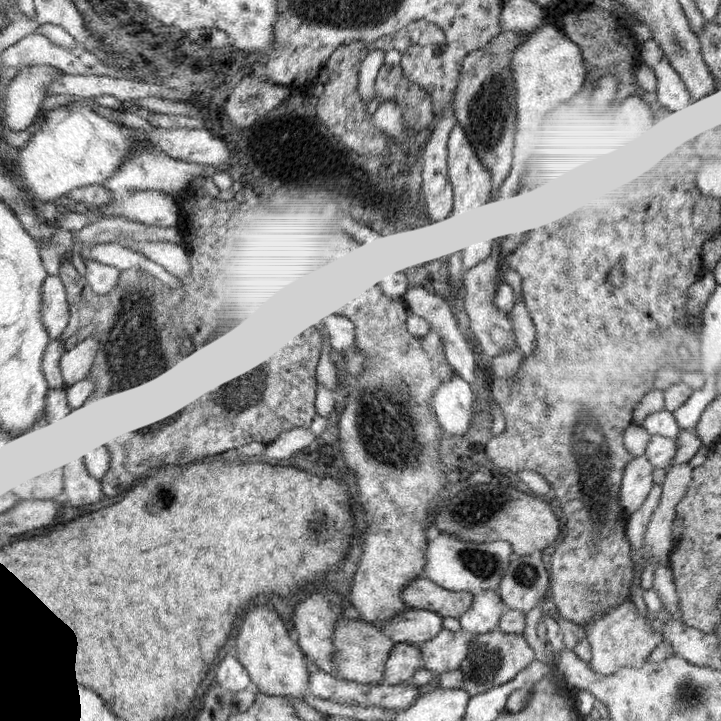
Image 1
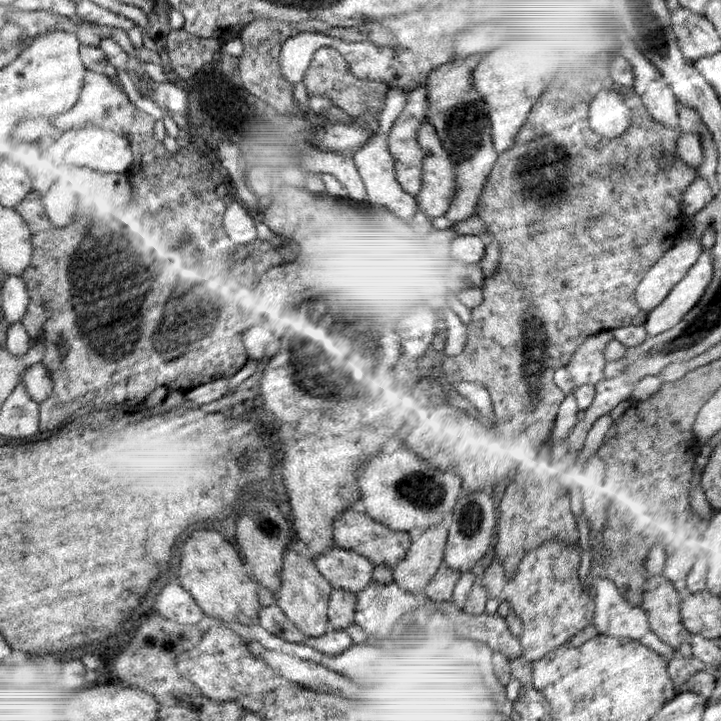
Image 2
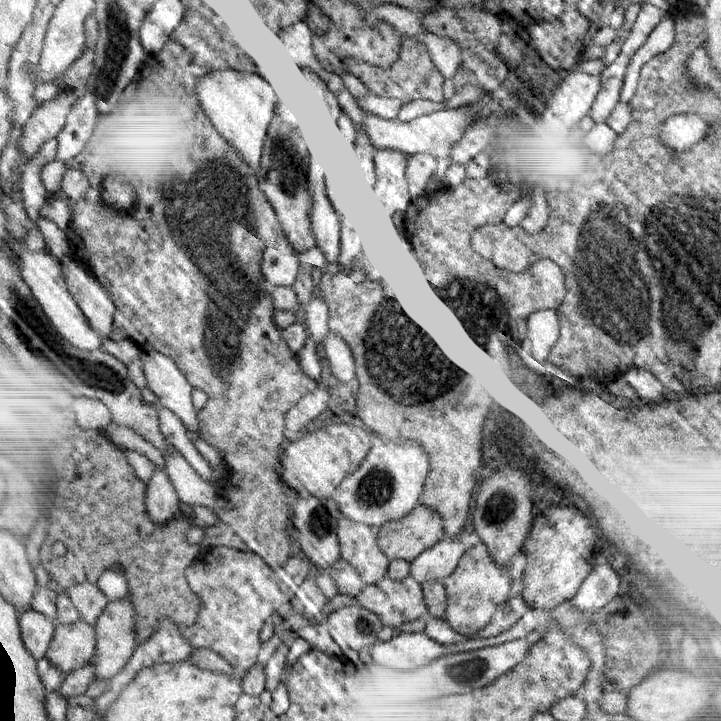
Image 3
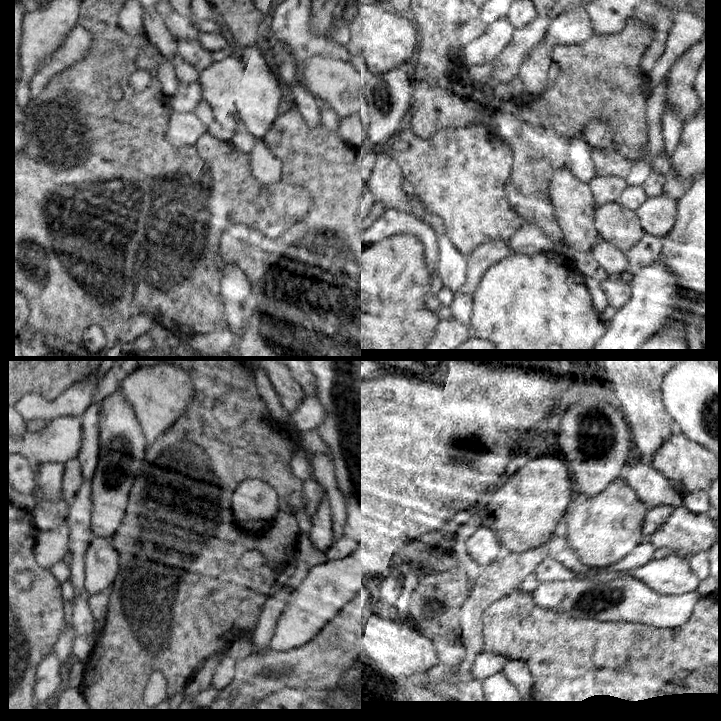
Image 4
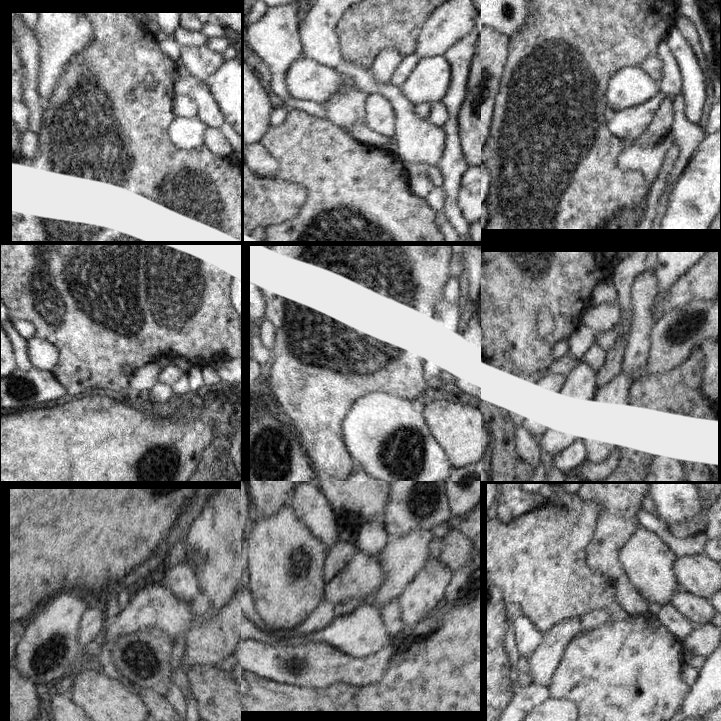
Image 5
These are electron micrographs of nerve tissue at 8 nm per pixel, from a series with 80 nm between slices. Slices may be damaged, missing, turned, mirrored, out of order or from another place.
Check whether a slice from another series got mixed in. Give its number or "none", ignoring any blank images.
none

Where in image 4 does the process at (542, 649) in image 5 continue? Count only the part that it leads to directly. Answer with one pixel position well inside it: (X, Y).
(482, 257)

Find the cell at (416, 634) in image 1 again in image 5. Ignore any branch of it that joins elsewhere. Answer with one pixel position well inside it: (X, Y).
(313, 506)

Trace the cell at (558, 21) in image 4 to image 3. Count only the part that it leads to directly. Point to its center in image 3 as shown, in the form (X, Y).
(123, 439)

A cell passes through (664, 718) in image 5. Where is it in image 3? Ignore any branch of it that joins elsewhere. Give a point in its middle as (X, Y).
(171, 717)

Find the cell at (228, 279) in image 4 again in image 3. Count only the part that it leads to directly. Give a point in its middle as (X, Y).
(542, 327)

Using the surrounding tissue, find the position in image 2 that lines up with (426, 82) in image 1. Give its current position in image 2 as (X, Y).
(379, 84)

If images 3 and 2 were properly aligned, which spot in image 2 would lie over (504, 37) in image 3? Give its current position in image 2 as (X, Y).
(241, 40)

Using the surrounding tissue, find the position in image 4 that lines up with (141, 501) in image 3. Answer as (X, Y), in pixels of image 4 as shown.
(553, 94)

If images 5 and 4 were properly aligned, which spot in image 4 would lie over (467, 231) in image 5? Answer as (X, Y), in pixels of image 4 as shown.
(88, 608)

